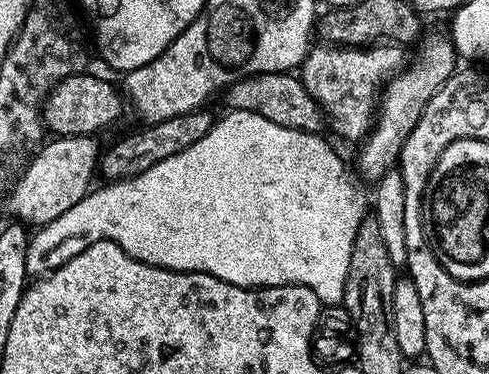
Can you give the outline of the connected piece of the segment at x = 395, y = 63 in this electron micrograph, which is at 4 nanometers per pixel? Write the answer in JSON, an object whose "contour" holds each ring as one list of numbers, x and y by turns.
{"contour":[[329,44,311,45,305,60,300,67,300,77,304,88,308,88,308,96,316,100,316,104,324,115,328,126,331,126,342,138,353,144,361,143,370,133,376,117,376,107,383,86,407,65,408,54,398,44,375,44,372,46,331,46]]}

